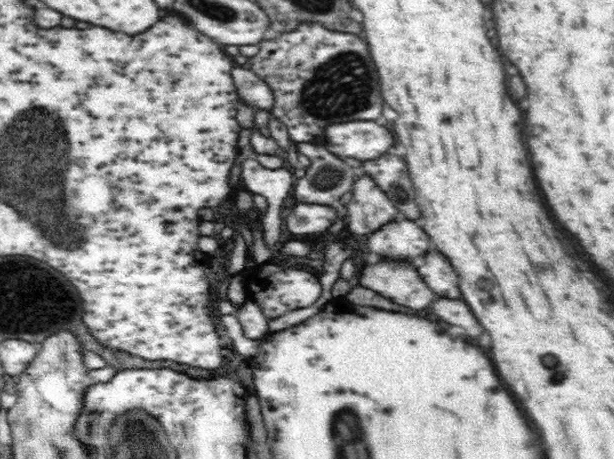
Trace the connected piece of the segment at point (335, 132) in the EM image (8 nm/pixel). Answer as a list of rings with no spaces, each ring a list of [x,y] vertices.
[[[374,121],[336,123],[324,131],[324,145],[332,153],[360,161],[372,161],[384,155],[392,143],[392,133]]]

